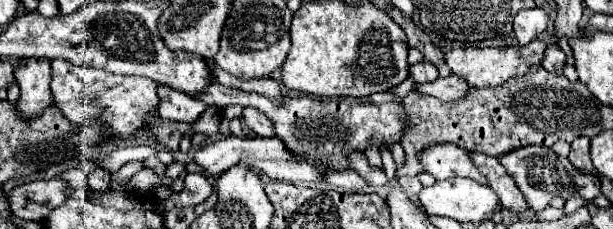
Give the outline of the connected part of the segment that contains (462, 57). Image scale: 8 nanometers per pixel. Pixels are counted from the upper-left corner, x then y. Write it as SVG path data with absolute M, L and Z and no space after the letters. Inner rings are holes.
M533 40L523 48L518 47L486 47L486 48L453 48L445 54L445 62L449 64L451 72L465 78L471 86L483 88L483 86L501 86L509 78L523 76L531 64L539 64L545 58L547 44L543 40Z

